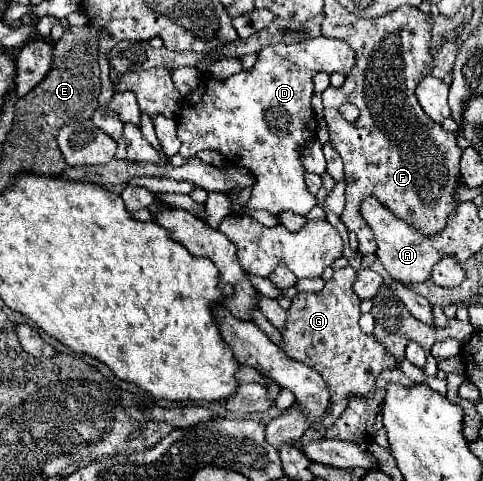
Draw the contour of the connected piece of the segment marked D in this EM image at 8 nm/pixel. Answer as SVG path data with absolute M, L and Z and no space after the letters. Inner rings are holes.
M325 36L309 38L297 44L271 44L259 52L259 60L251 70L229 76L227 80L217 80L211 76L203 76L199 88L183 98L181 110L175 118L177 122L177 138L181 140L179 154L183 158L195 156L201 150L217 150L229 162L237 162L241 168L247 168L255 174L257 182L253 186L251 198L247 202L249 210L267 210L271 214L291 210L295 214L309 214L313 206L317 206L317 198L309 194L303 180L303 166L299 160L299 146L307 140L315 138L315 112L311 108L313 96L313 76L321 70L349 74L353 68L355 54L347 42L329 40Z

